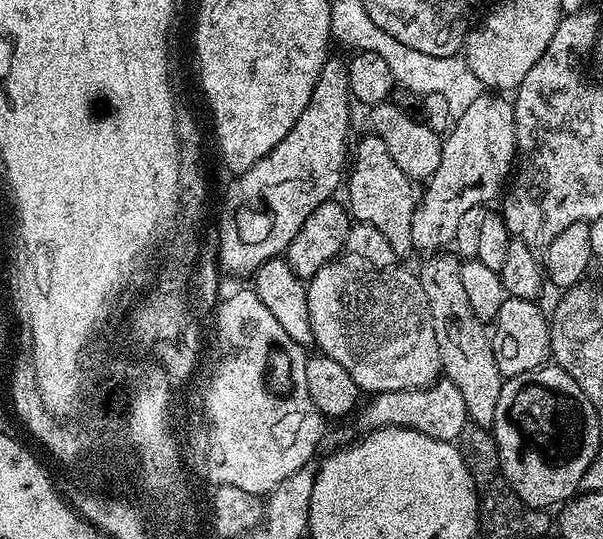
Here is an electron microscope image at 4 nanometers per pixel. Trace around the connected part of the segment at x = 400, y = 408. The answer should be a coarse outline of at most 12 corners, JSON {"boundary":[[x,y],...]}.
{"boundary":[[440,379],[376,393],[357,413],[363,431],[421,431],[458,442],[465,399]]}

